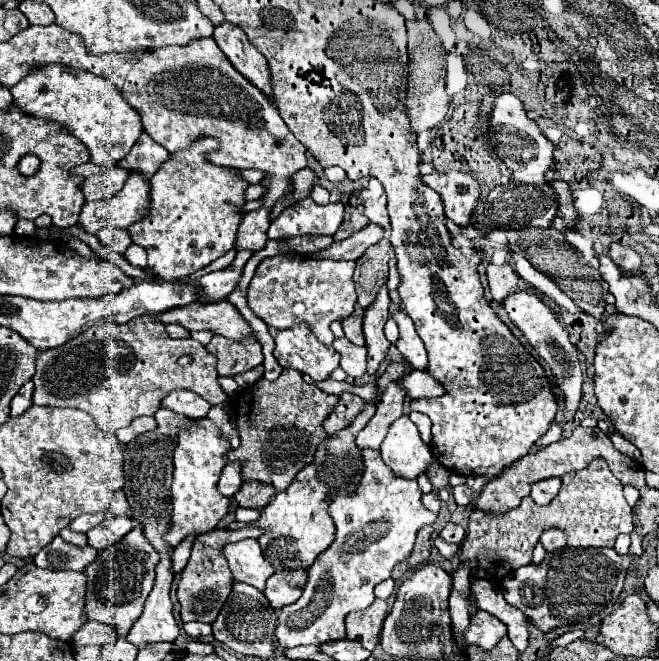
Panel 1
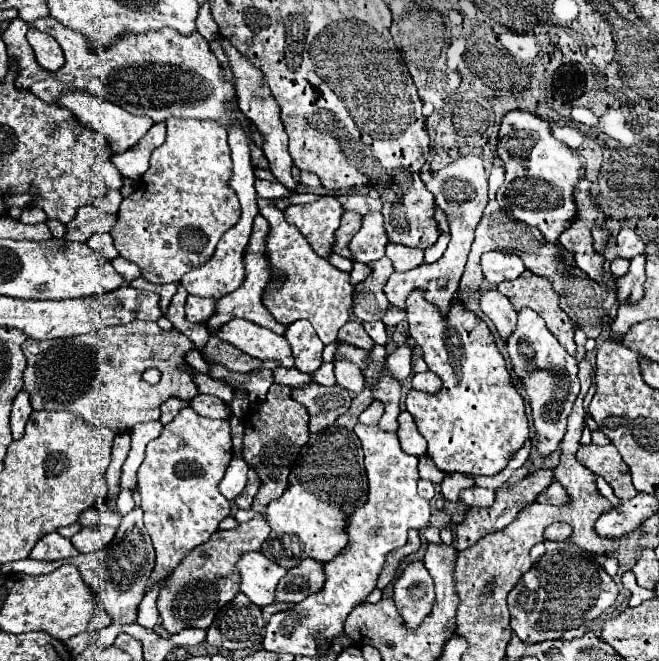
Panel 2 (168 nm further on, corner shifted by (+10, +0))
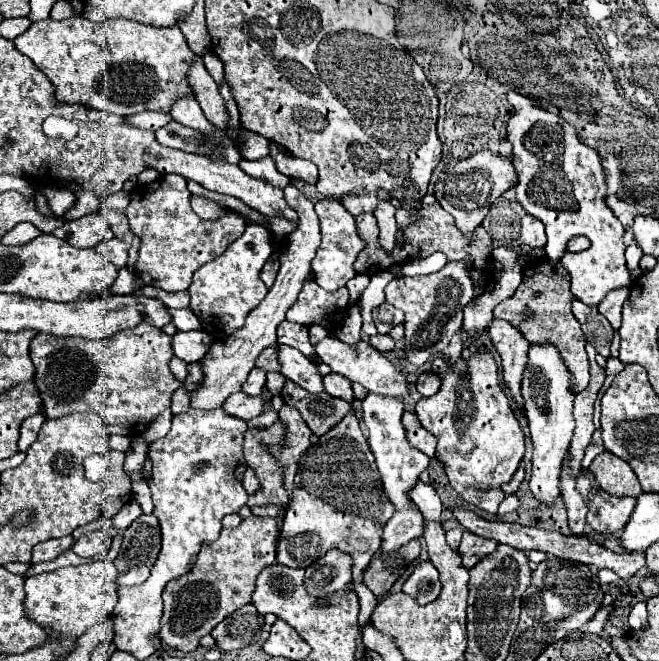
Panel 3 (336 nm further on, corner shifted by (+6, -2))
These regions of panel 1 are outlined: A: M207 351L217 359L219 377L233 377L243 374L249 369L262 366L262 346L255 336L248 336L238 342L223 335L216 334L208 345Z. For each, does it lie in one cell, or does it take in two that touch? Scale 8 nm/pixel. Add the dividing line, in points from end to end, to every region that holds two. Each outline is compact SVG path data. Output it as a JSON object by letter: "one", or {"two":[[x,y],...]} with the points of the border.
{"A":"one"}

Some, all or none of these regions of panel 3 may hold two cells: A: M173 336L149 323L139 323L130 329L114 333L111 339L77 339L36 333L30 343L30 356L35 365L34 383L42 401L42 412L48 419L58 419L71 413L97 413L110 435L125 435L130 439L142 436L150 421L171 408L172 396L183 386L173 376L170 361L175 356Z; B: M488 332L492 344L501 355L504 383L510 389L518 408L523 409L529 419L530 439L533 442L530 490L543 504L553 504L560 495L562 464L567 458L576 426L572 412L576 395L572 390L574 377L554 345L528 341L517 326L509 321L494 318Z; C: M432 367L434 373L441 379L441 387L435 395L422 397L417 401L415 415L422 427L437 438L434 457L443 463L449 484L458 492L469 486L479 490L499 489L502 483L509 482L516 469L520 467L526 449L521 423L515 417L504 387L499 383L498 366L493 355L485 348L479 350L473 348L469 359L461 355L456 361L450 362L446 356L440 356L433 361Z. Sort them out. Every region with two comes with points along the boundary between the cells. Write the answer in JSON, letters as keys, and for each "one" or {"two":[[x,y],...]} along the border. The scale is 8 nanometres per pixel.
{"A":"one","B":{"two":[[530,342],[520,382],[523,408]]},"C":"one"}

